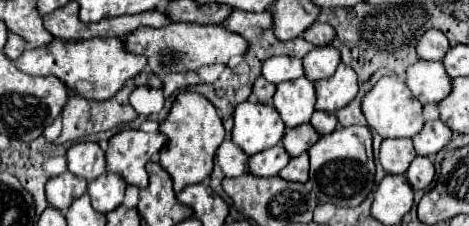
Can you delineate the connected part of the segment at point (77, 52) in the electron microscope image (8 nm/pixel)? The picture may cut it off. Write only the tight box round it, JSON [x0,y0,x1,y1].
[16,38,144,102]

